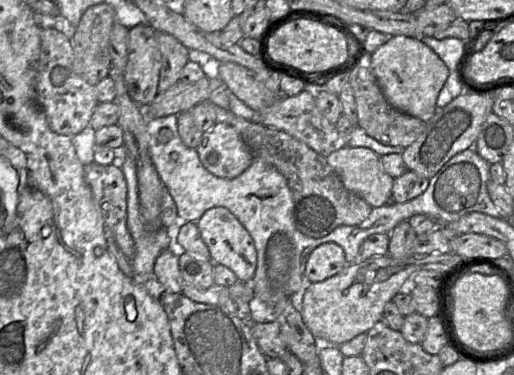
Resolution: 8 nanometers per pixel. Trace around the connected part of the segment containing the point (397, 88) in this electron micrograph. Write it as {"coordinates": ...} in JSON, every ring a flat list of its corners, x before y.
{"coordinates":[[392,36,372,54,372,68,386,100,395,109,428,122,436,111,436,102,449,71,441,58,420,38]]}

